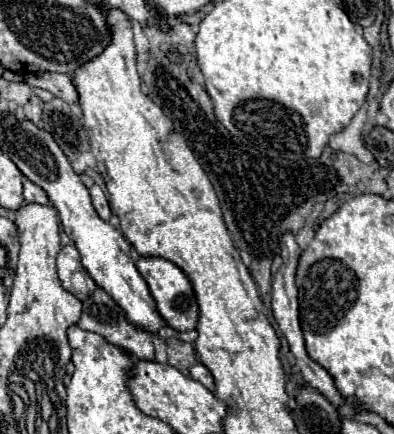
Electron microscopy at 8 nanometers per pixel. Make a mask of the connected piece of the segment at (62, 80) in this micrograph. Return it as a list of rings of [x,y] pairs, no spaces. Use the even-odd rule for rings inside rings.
[[[52,72],[30,74],[30,76],[26,76],[26,82],[30,86],[38,86],[38,88],[52,92],[56,98],[60,98],[64,102],[78,104],[78,92],[68,74],[52,74]]]

